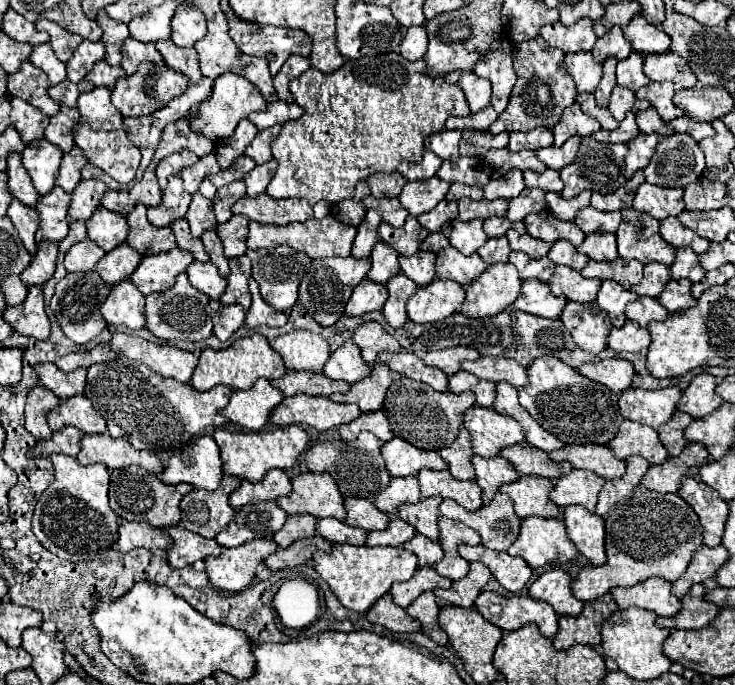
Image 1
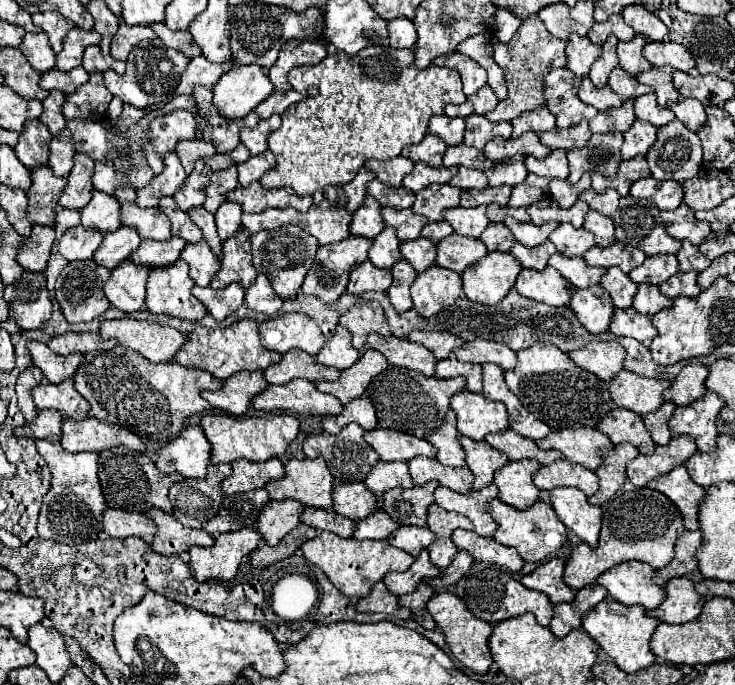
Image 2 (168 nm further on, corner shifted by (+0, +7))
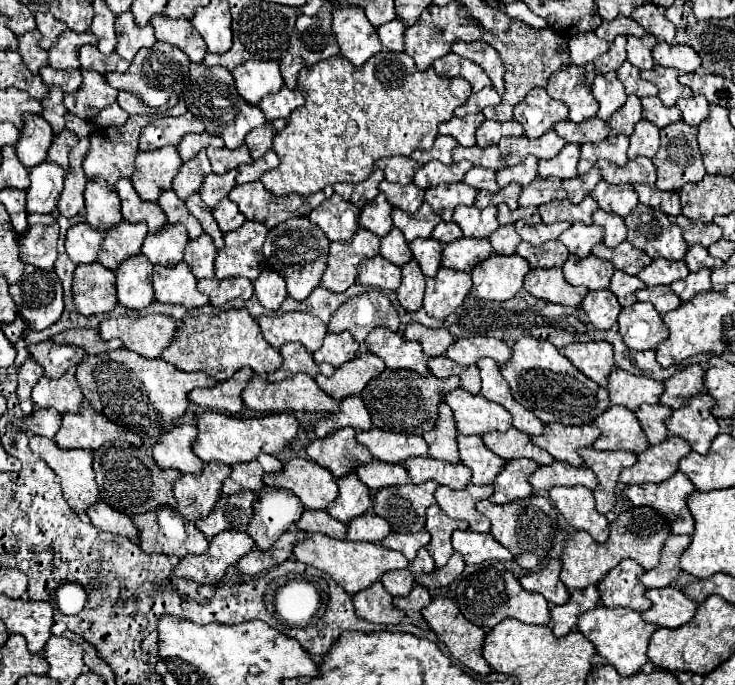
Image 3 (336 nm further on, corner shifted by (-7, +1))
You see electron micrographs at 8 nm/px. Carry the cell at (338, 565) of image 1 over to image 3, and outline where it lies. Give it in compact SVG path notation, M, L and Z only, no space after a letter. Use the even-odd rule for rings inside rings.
M315 533L307 541L301 541L299 545L295 545L293 555L297 561L313 565L313 567L321 569L323 573L331 575L335 579L335 583L339 583L349 595L355 595L359 591L371 587L387 571L405 569L409 565L405 555L397 553L393 549L387 549L387 547L381 547L375 543L359 543L359 541L347 541L347 539L339 541L339 539L331 539L323 533Z

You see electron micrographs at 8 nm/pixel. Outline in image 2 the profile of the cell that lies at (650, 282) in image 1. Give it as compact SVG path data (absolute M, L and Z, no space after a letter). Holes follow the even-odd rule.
M652 255L646 257L646 261L632 269L628 275L634 283L648 283L648 285L660 285L668 277L672 277L678 271L678 259L676 255Z

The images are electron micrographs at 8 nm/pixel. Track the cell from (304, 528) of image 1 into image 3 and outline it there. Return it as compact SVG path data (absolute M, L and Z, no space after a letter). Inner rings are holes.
M263 487L255 497L255 515L249 521L247 533L259 549L269 551L275 541L299 521L305 507L291 491L275 491L273 487Z

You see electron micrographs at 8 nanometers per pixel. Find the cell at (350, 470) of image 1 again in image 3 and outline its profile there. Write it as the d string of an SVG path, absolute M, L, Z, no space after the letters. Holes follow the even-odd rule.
M343 427L323 439L315 439L309 445L309 459L333 471L335 477L355 473L359 465L371 463L373 455L355 439L351 427Z

